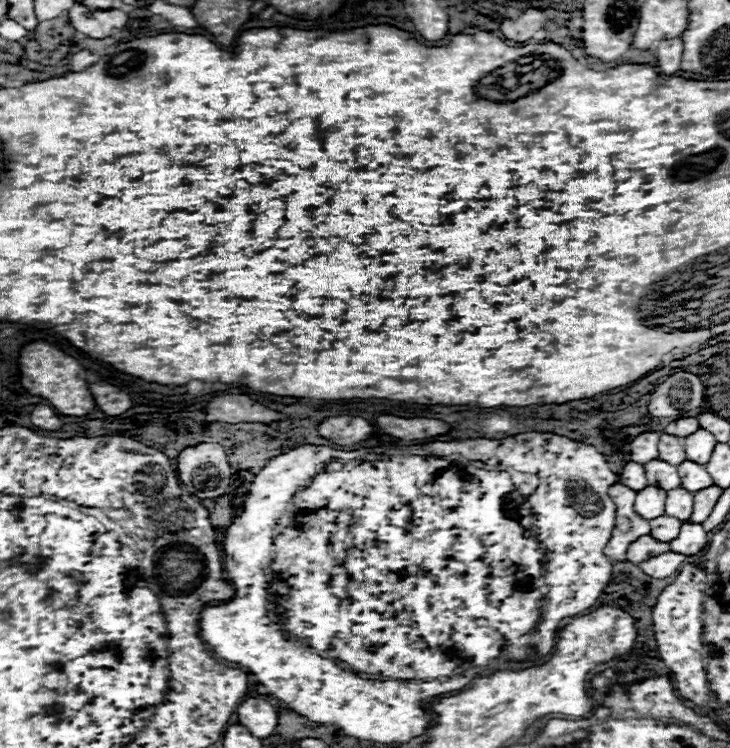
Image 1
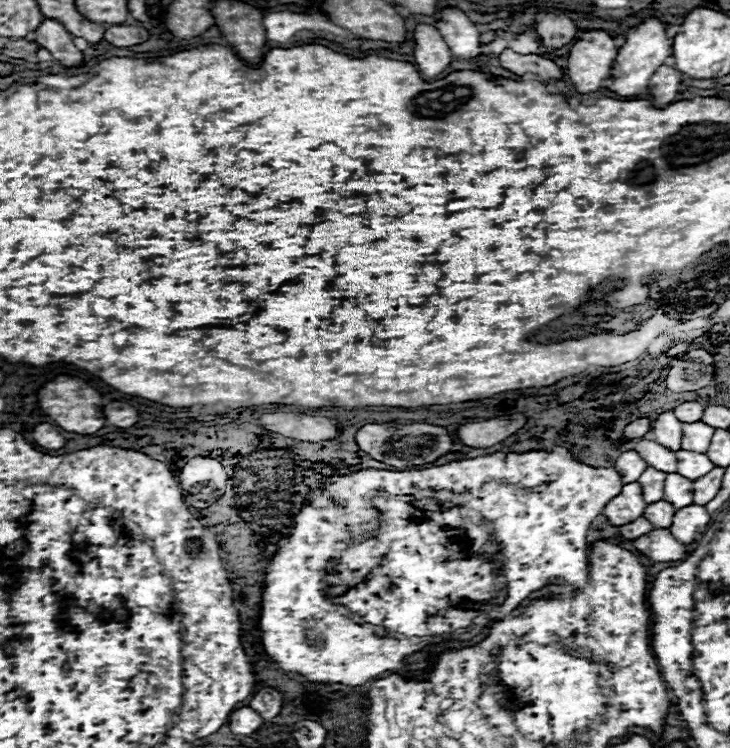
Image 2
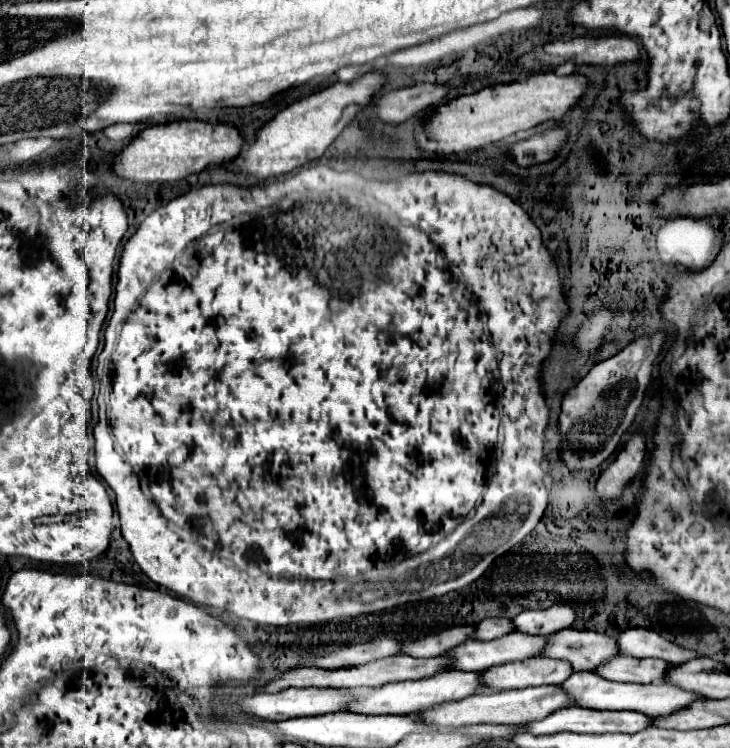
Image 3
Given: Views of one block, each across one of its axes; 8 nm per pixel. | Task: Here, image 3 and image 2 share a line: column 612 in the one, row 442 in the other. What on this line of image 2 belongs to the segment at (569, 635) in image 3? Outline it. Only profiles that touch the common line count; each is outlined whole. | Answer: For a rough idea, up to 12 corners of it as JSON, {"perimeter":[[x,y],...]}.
{"perimeter":[[640,440],[636,452],[648,466],[676,472],[674,452],[658,442]]}

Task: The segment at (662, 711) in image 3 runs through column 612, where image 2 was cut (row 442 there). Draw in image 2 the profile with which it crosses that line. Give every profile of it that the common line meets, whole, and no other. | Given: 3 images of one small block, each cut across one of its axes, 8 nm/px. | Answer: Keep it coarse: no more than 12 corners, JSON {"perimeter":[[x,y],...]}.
{"perimeter":[[684,424],[682,450],[706,452],[712,426]]}

